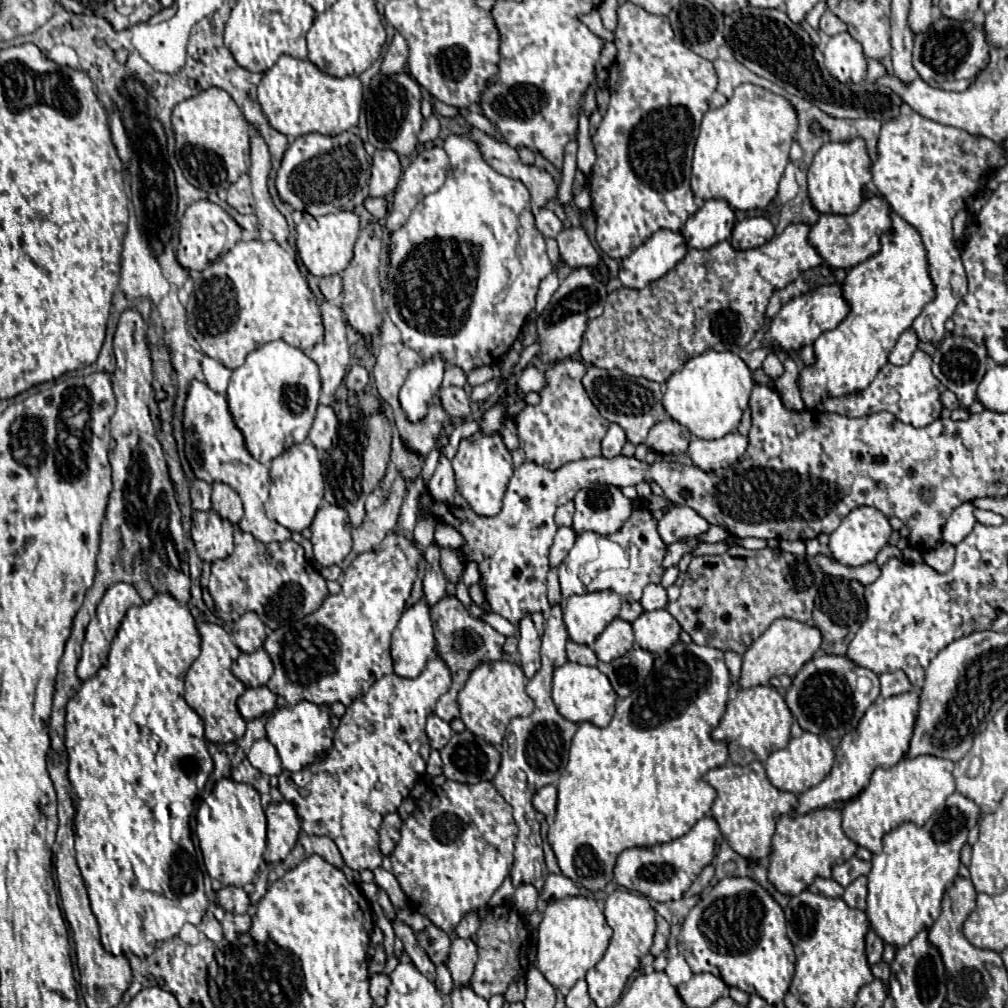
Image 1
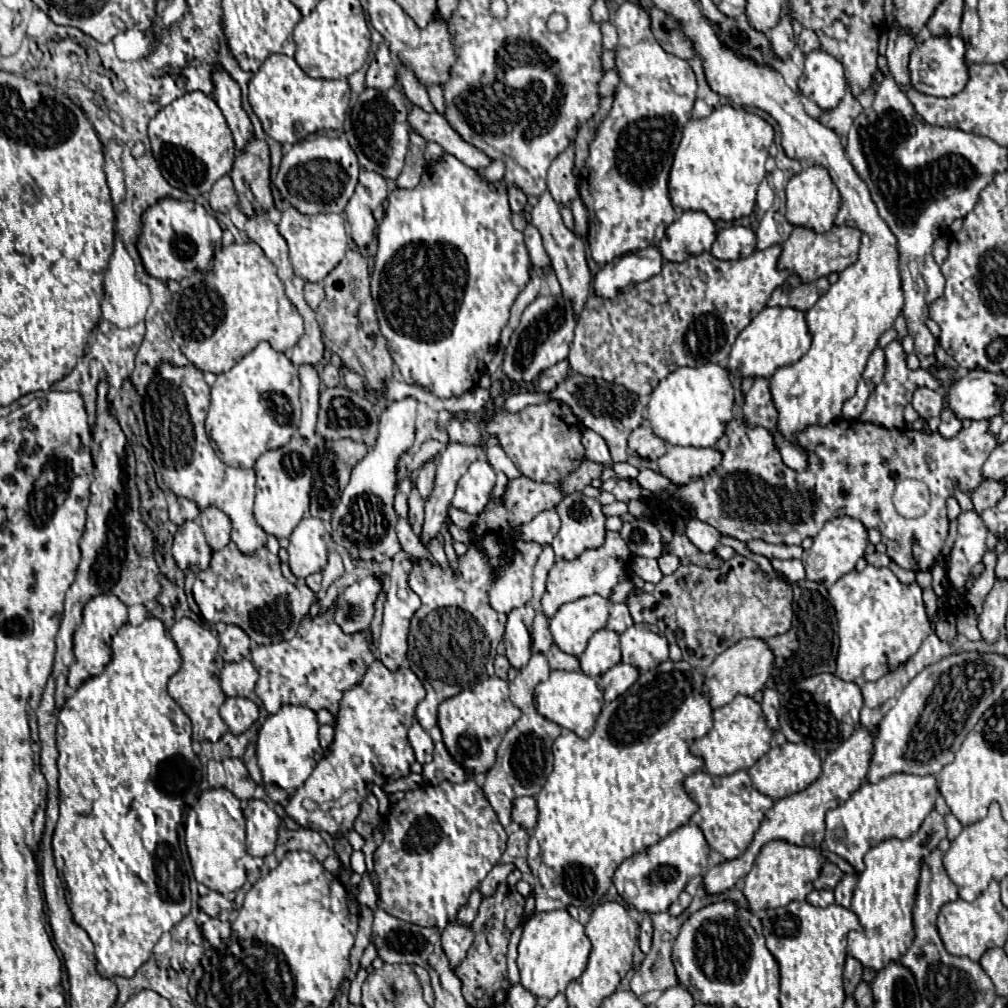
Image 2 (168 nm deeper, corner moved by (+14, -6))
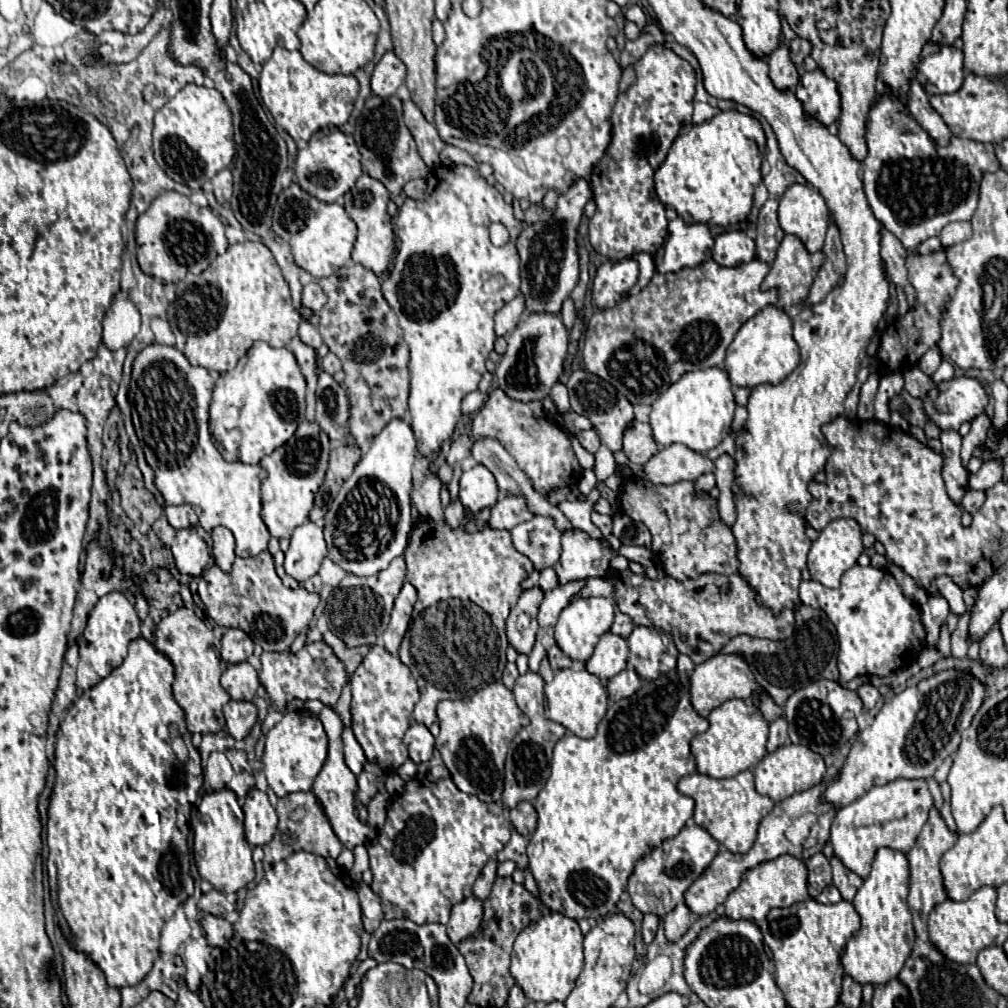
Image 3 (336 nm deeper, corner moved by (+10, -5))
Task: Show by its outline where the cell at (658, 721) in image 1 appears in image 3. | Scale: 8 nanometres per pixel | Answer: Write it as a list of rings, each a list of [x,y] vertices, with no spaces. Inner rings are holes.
[[[677,671],[673,673],[665,673],[653,681],[643,681],[643,687],[637,689],[637,693],[633,693],[633,697],[625,699],[625,701],[617,701],[617,703],[611,703],[609,709],[607,709],[607,715],[601,719],[599,723],[599,729],[597,729],[597,735],[591,737],[591,739],[581,739],[573,733],[567,733],[565,737],[561,737],[555,745],[555,751],[553,751],[553,761],[551,761],[551,777],[547,779],[543,791],[539,793],[537,801],[535,801],[535,809],[537,809],[537,829],[535,833],[531,835],[531,841],[527,845],[527,857],[529,857],[529,869],[537,881],[537,887],[539,887],[539,893],[541,893],[541,901],[543,905],[549,909],[549,911],[559,911],[571,919],[603,919],[605,915],[613,913],[615,911],[615,905],[621,897],[621,893],[625,891],[627,887],[627,877],[633,873],[633,867],[635,863],[647,855],[653,847],[657,847],[661,841],[669,839],[669,837],[675,837],[683,827],[685,823],[693,817],[693,807],[695,807],[695,801],[683,793],[679,793],[677,789],[677,783],[681,777],[685,775],[691,775],[697,771],[697,765],[695,765],[695,759],[689,751],[689,743],[695,735],[703,733],[705,729],[709,729],[709,721],[705,717],[701,717],[693,705],[691,705],[691,681],[689,677],[685,675],[679,675]]]

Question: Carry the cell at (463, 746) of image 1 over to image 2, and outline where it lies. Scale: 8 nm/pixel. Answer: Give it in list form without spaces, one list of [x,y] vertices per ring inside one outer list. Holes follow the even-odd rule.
[[[443,742],[435,744],[433,760],[423,766],[423,776],[429,782],[441,782],[441,780],[465,782],[467,778],[471,778],[465,770],[461,770],[461,766],[457,766],[457,762],[453,762],[453,758],[449,758],[449,752],[445,750]]]

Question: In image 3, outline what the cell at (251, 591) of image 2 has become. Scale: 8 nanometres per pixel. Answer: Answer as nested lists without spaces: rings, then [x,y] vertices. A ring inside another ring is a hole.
[[[269,551],[257,557],[237,557],[231,571],[225,573],[217,565],[203,573],[199,581],[199,597],[205,603],[207,615],[225,627],[237,627],[245,631],[263,651],[285,651],[293,639],[305,631],[313,619],[313,611],[319,603],[317,593],[309,593],[305,587],[289,589],[275,573],[275,561]]]

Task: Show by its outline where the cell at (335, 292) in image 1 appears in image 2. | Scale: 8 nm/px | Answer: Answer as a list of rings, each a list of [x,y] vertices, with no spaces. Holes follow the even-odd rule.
[[[311,282],[305,284],[305,300],[309,302],[309,306],[313,310],[317,310],[317,306],[323,300],[323,296],[325,296],[325,292],[323,292],[323,286],[321,284],[311,284]]]

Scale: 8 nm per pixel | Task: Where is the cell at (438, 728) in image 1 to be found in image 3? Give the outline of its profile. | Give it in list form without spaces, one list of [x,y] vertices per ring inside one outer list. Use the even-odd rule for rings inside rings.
[[[411,723],[411,727],[407,729],[405,737],[403,737],[407,749],[409,749],[409,757],[415,763],[425,763],[433,757],[433,749],[435,749],[435,739],[429,733],[429,729],[421,723]]]

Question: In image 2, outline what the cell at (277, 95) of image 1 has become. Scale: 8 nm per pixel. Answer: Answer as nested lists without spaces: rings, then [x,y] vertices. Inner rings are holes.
[[[271,54],[249,82],[249,102],[259,116],[263,130],[281,144],[295,144],[317,130],[343,130],[345,112],[349,108],[347,80],[321,80],[307,76],[295,58]]]

